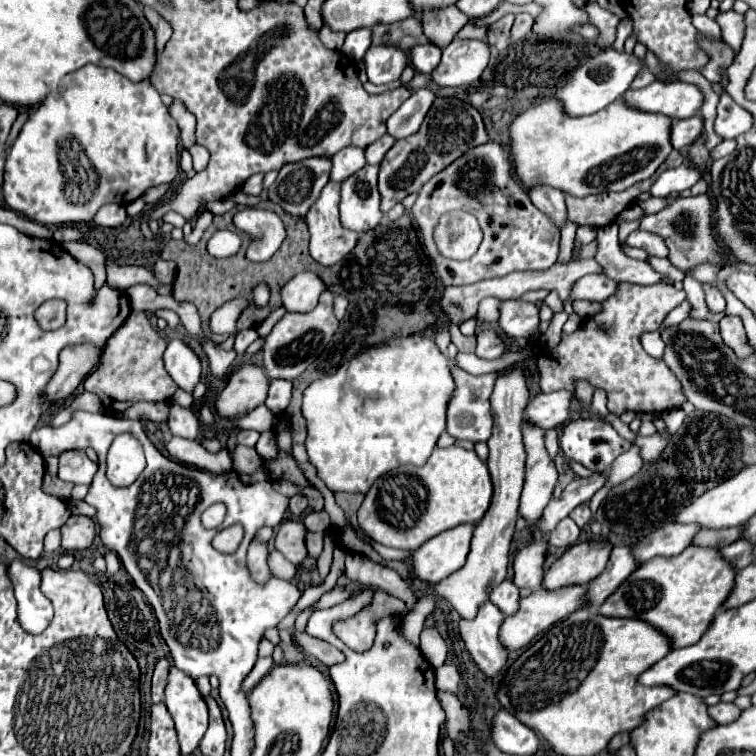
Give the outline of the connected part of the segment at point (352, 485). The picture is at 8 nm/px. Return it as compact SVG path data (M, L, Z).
M425 334L393 336L379 346L359 352L335 374L315 380L303 392L303 418L307 420L305 448L317 468L317 476L333 492L367 492L367 488L393 466L423 466L441 432L445 430L447 400L455 392L449 360Z

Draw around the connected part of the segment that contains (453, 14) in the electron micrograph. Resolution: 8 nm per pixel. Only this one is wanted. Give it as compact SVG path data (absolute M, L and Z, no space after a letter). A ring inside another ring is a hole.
M457 6L423 10L423 32L439 48L445 48L467 22L469 18Z

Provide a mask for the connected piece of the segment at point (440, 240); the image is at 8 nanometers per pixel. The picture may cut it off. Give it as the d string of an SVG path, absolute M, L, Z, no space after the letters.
M467 212L445 214L435 228L439 252L447 256L473 256L483 240L483 232L475 216Z

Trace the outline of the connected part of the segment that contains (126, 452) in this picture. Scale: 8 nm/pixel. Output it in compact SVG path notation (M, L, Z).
M131 434L117 436L117 440L109 448L106 462L107 478L117 488L131 486L146 466L143 448Z

